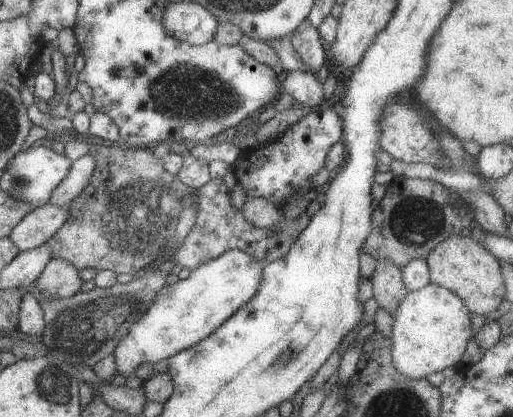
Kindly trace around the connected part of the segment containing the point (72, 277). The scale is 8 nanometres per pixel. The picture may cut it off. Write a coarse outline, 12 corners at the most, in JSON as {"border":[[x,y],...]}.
{"border":[[50,258],[35,280],[43,295],[79,291],[79,269]]}

